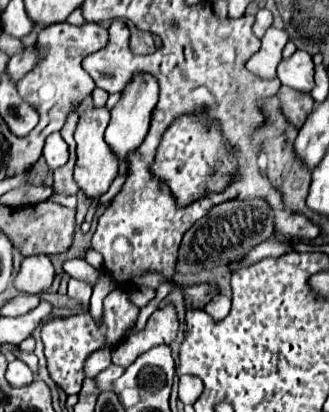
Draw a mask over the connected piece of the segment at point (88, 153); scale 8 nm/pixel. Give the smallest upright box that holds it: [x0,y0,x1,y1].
[75,107,119,199]

